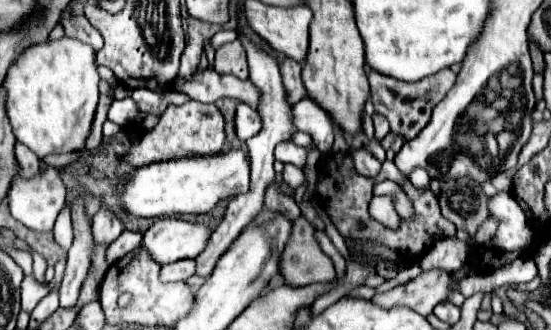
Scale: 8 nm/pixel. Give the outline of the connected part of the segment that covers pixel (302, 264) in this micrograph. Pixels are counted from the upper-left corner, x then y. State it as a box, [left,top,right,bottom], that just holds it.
[280,216,336,286]

